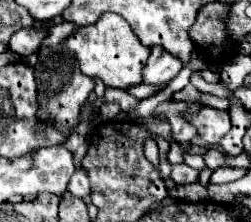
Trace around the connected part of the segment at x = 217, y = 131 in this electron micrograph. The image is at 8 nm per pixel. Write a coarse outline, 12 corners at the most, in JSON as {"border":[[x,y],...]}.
{"border":[[203,104],[183,116],[207,144],[231,130],[227,110]]}

